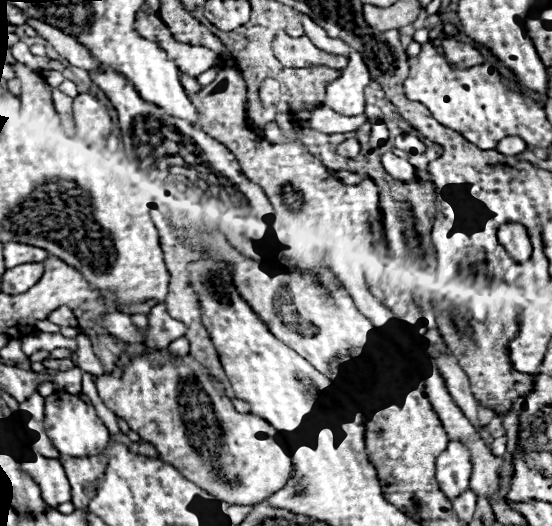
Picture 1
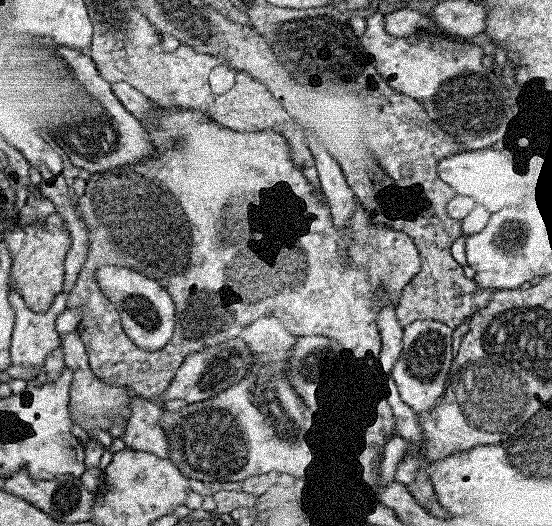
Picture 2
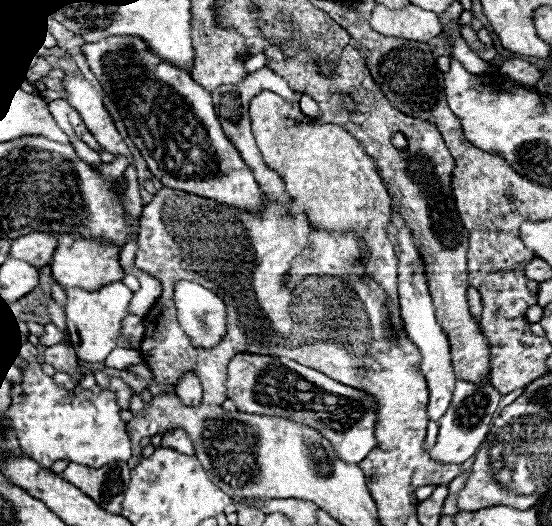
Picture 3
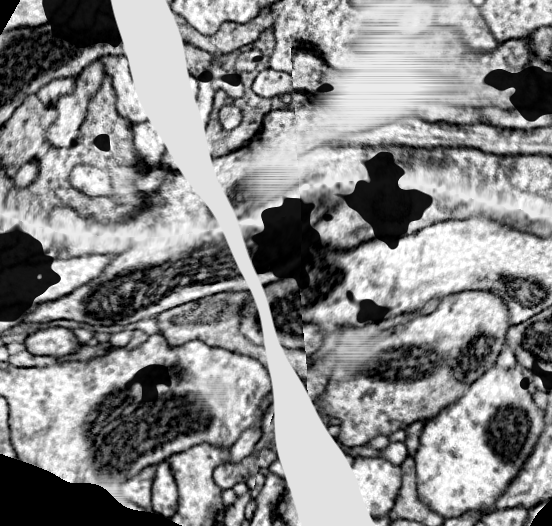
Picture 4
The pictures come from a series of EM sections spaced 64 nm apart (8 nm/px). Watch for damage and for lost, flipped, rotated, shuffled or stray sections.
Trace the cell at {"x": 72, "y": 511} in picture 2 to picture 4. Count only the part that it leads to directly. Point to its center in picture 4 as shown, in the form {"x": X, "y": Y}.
{"x": 409, "y": 505}

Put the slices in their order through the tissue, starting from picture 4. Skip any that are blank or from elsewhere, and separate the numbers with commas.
4, 1, 3, 2

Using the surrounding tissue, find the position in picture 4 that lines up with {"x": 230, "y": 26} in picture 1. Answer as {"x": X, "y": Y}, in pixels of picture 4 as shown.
{"x": 5, "y": 191}

